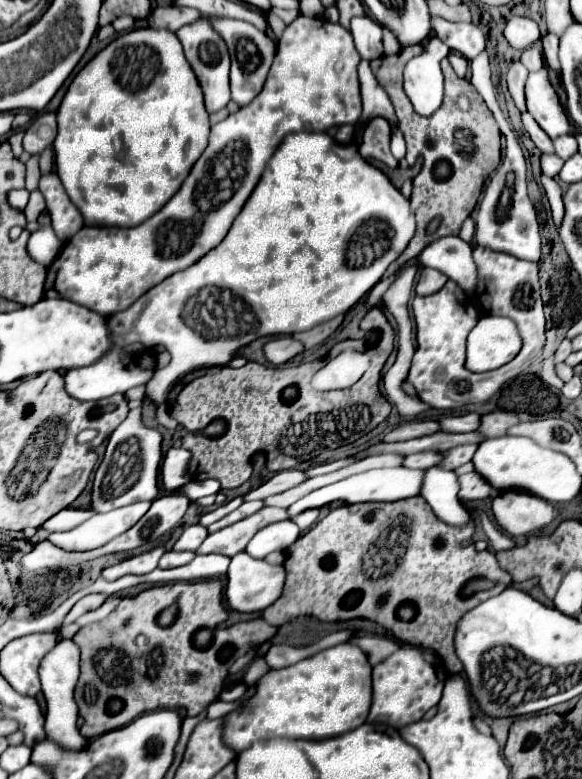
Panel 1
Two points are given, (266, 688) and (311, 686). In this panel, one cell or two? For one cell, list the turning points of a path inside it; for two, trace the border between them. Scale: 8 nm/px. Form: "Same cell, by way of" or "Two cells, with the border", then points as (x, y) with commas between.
Same cell, by way of (289, 686)

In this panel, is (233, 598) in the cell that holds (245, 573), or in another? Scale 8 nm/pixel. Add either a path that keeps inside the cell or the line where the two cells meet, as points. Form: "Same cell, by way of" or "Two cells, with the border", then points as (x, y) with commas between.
Same cell, by way of (234, 584)

